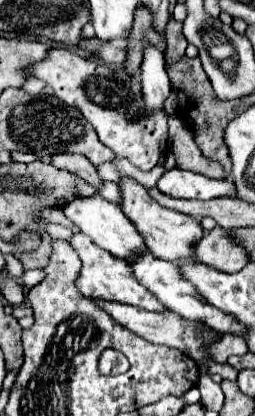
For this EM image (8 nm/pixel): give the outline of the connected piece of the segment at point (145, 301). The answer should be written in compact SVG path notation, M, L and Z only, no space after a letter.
M74 233L68 241L68 245L78 253L80 261L82 261L82 269L80 275L76 279L76 289L86 295L86 297L98 297L98 299L108 299L108 301L118 301L118 303L126 303L126 305L134 305L140 309L148 309L148 311L166 311L166 307L162 303L158 303L158 299L154 299L154 295L142 287L136 277L130 273L130 267L124 259L114 257L112 253L106 253L104 249L98 249L90 237L86 237L84 233Z

